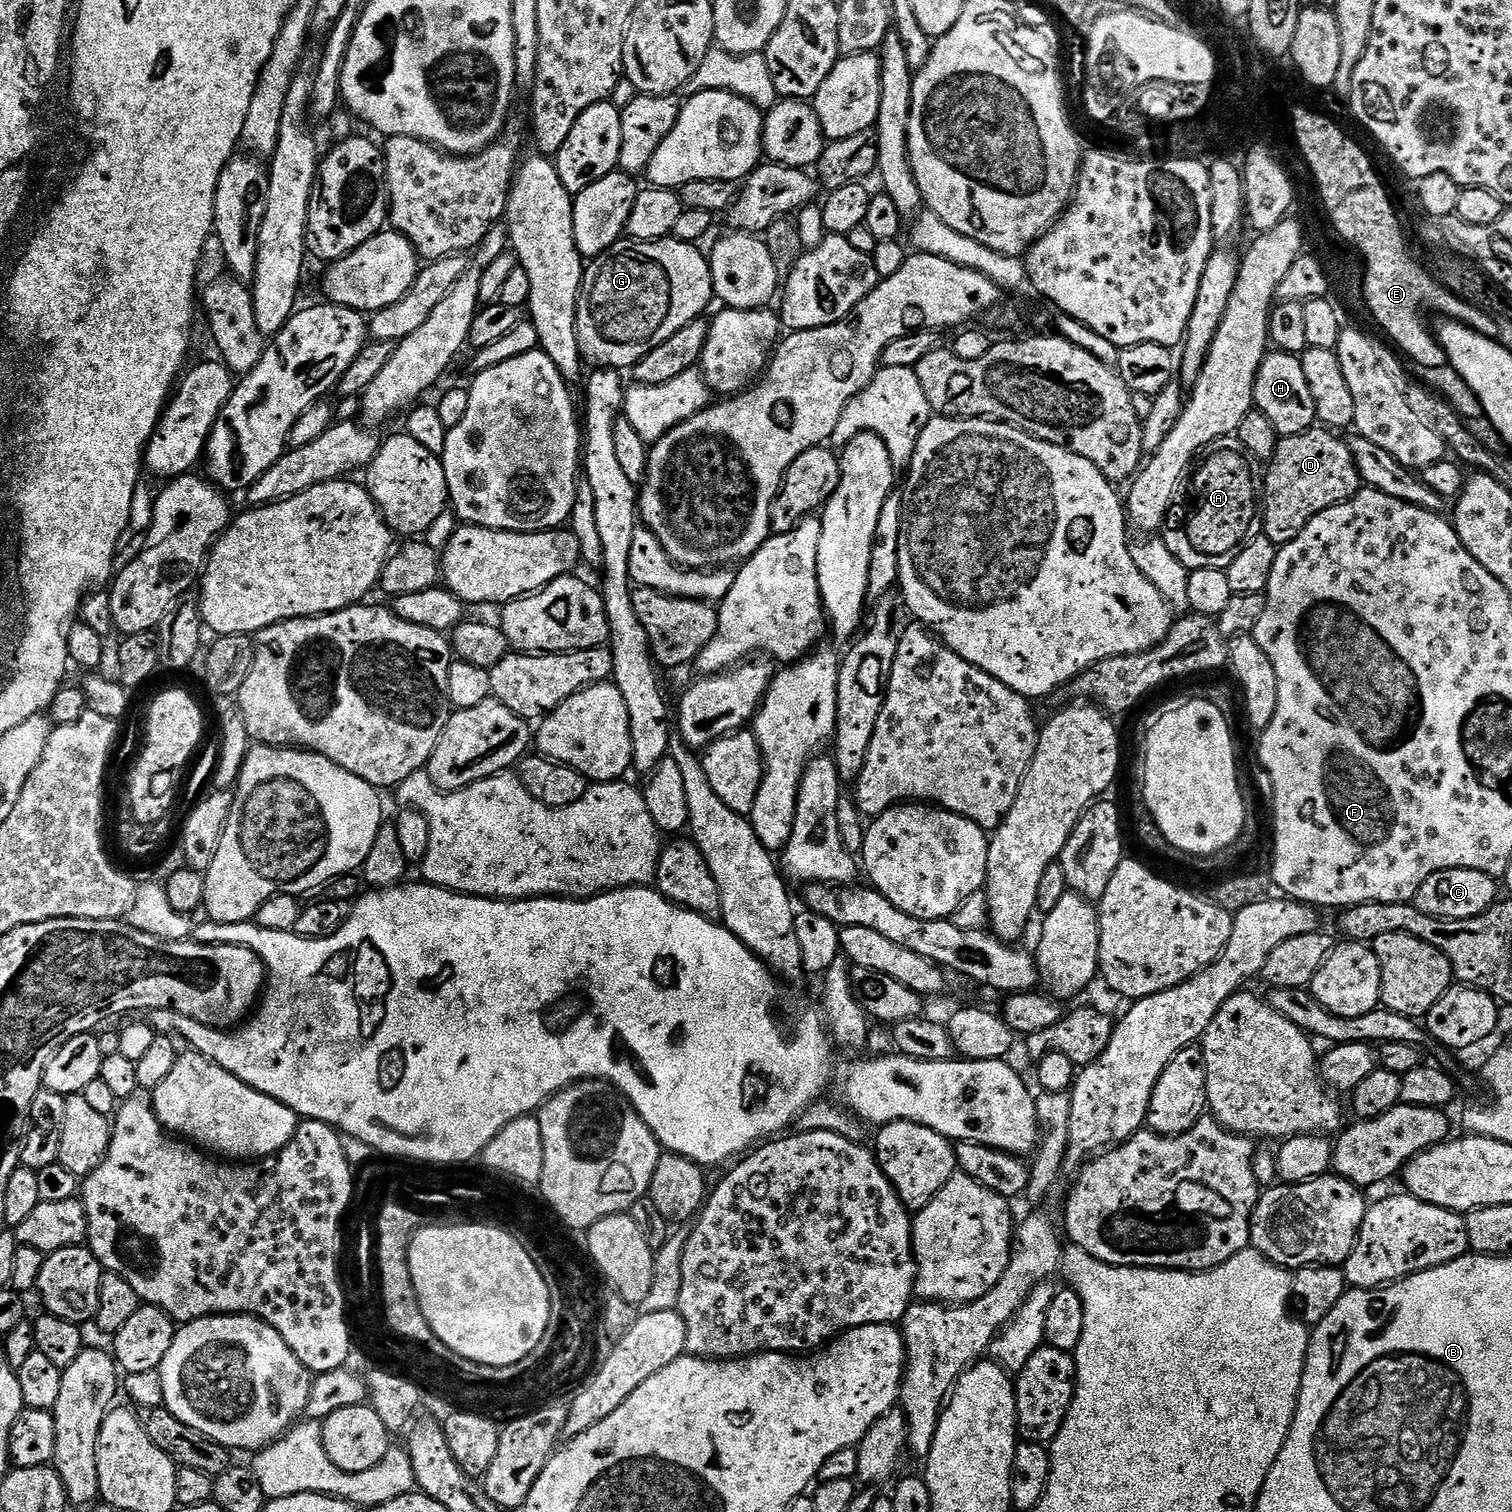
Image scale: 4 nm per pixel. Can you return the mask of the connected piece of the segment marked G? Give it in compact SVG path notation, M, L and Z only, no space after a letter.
M675 238L662 240L621 239L608 252L591 257L587 261L580 287L578 310L576 311L576 333L578 350L600 370L631 369L650 350L662 346L682 326L691 320L703 317L708 303L713 303L712 266L707 255L699 252L696 244L687 244Z

